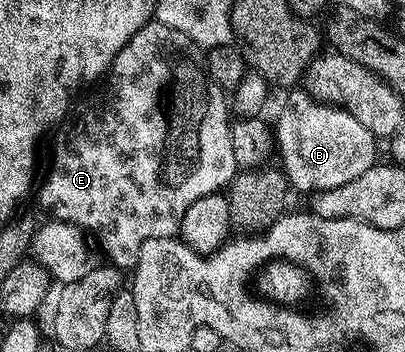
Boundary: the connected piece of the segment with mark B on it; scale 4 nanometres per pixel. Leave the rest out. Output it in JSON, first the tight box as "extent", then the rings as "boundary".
{"extent":[274,91,378,195],"boundary":[[[303,91],[289,95],[284,110],[274,120],[274,136],[278,161],[280,157],[279,164],[288,178],[289,186],[293,190],[301,189],[307,195],[342,187],[350,183],[350,179],[358,179],[358,175],[378,161],[378,138],[366,131],[366,127],[362,127],[354,115],[345,109],[323,105]]]}

